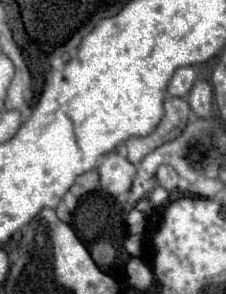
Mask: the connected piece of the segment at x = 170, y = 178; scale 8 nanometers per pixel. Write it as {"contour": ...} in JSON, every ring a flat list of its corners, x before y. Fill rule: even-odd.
{"contour":[[161,165,159,171,157,171,157,181,163,189,167,189,169,193,177,189,177,181,179,181,179,175,175,173,175,169,171,169,169,165]]}

